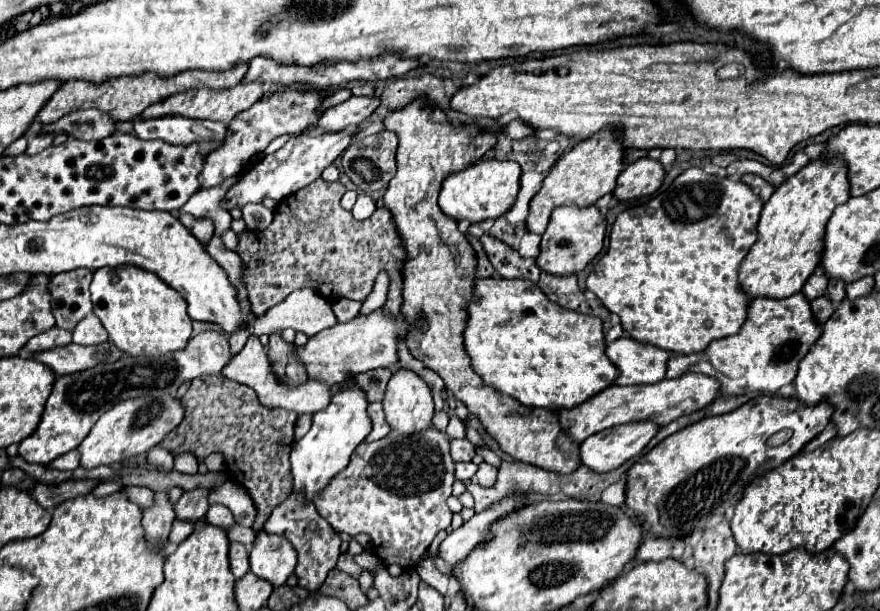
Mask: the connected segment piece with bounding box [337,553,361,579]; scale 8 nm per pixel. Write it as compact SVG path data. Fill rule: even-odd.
M343 553L343 555L339 557L337 569L341 569L341 571L345 571L345 573L353 575L355 579L357 579L357 577L359 577L359 573L361 573L361 567L359 567L359 565L353 561L353 557L351 557L349 553Z

